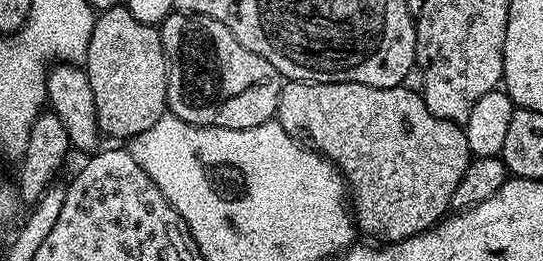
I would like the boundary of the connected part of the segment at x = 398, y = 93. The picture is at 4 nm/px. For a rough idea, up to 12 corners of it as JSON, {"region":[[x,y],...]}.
{"region":[[289,81],[275,119],[385,245],[446,218],[464,126],[403,86]]}

